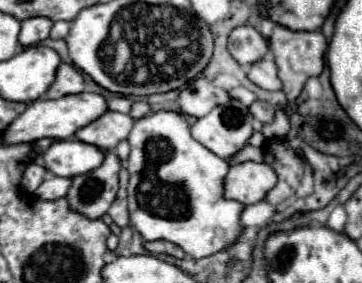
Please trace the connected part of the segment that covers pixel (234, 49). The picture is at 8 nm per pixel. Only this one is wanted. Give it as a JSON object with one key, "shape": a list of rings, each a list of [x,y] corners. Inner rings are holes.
{"shape":[[[240,26],[234,28],[228,38],[228,52],[238,64],[252,64],[268,52],[268,44],[260,32],[256,32],[256,28]]]}

